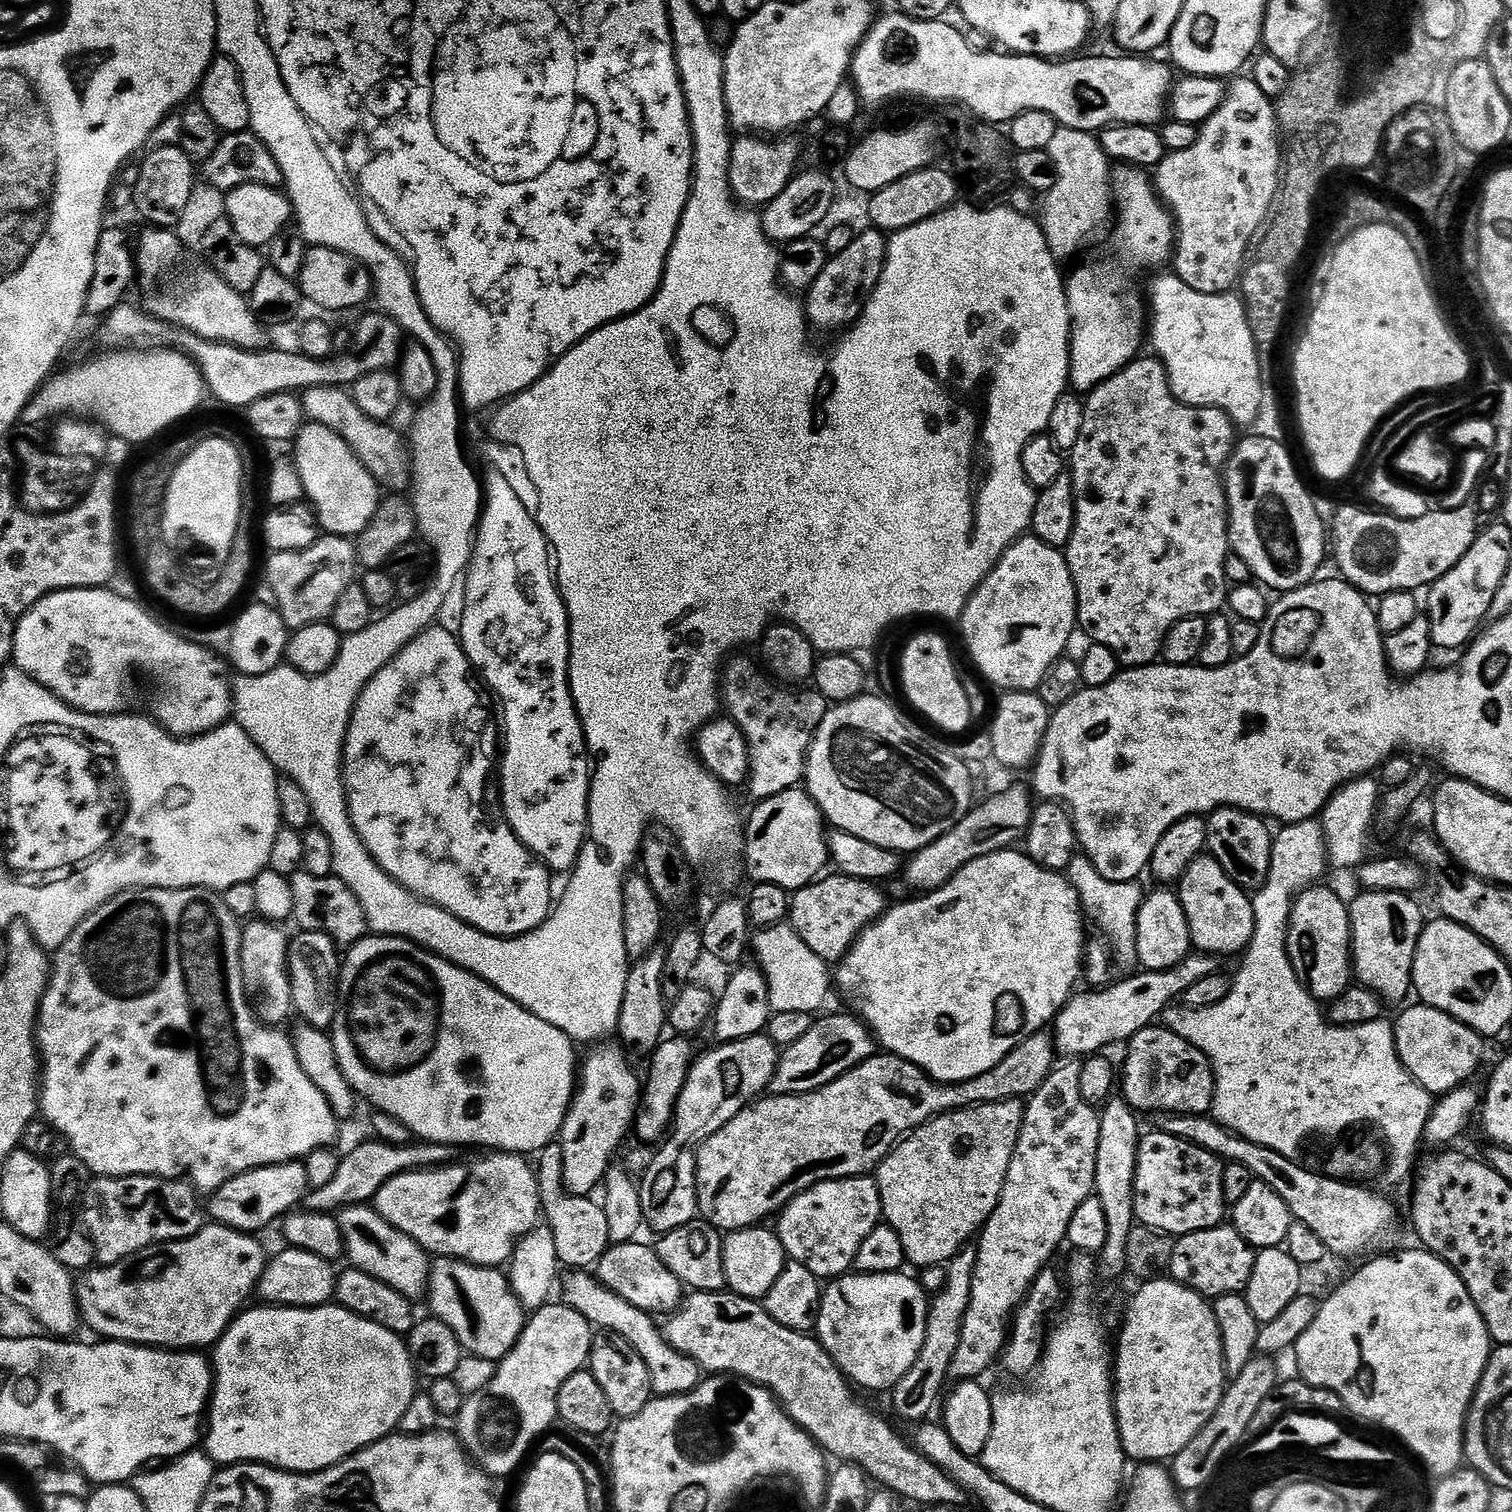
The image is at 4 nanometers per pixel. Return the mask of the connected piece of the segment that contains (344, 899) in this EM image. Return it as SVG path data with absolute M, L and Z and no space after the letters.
M301 870L295 872L290 881L293 888L292 915L295 922L300 923L299 927L303 931L326 934L340 950L351 948L353 944L357 944L359 940L369 935L368 919L362 910L362 902L358 902L358 898L354 898L354 890L350 890L350 886L346 886L346 882L342 882L335 874L326 877L315 877L314 874Z

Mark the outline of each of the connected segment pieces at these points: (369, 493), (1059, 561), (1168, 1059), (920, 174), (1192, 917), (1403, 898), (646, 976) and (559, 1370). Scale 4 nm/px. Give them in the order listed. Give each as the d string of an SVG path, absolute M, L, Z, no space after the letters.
M305 423L295 436L294 445L296 470L304 484L305 497L312 499L310 504L319 527L330 536L359 537L366 526L370 526L382 499L382 489L370 470L362 466L350 446L346 446L346 442L342 442L334 430L321 424Z
M1025 534L1020 539L1014 541L1012 545L1006 549L1004 556L996 563L996 568L989 574L986 579L980 583L980 587L976 589L969 600L968 605L964 607L964 614L958 621L958 627L964 631L964 640L968 643L968 652L972 655L972 660L976 663L976 668L989 680L992 684L997 684L1000 690L1010 692L1030 692L1039 689L1042 681L1046 678L1046 674L1058 663L1059 660L1067 653L1068 643L1074 639L1074 633L1077 631L1078 621L1076 618L1076 587L1072 581L1072 572L1068 569L1067 555L1059 548L1052 548L1046 542L1042 542L1035 534Z
M1153 1026L1138 1030L1131 1040L1127 1041L1128 1053L1122 1064L1122 1096L1128 1105L1135 1108L1137 1113L1171 1112L1173 1116L1202 1116L1212 1111L1214 1094L1216 1093L1216 1077L1205 1076L1148 1076L1144 1067L1152 1068L1155 1064L1208 1064L1206 1054L1198 1050L1186 1038L1174 1034L1167 1026Z
M940 166L923 168L917 172L904 172L901 180L886 185L880 193L876 192L871 197L869 202L871 227L885 234L900 232L952 207L958 200L956 196L958 180L951 171L949 172L943 172Z
M1211 854L1197 857L1178 881L1178 895L1188 919L1192 948L1197 953L1227 958L1247 949L1256 925L1252 901L1249 893L1232 880L1215 857Z
M1361 891L1356 901L1351 901L1348 917L1352 923L1352 966L1354 976L1363 987L1377 992L1389 1005L1404 1000L1413 991L1412 967L1414 954L1418 950L1418 938L1426 923L1426 916L1420 913L1411 895L1403 892L1370 892Z
M660 946L629 967L626 994L622 994L622 1014L618 1036L621 1036L619 1039L633 1053L636 1051L652 1054L665 1039L664 1028L666 1032L670 1024L670 1001L664 994L665 970L666 951Z
M549 1302L535 1309L527 1317L518 1342L508 1351L508 1355L496 1365L496 1373L486 1386L486 1390L478 1390L478 1394L467 1397L455 1421L455 1435L460 1437L464 1451L475 1460L476 1465L493 1478L508 1476L524 1460L528 1447L551 1426L557 1423L556 1399L558 1390L562 1390L562 1382L570 1378L570 1374L581 1371L589 1363L592 1354L594 1326L567 1302Z

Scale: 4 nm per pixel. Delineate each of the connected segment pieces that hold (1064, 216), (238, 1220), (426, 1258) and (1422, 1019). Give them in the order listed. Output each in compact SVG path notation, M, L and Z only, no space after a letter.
M1057 127L1047 151L1056 166L1056 181L1042 200L1042 227L1057 261L1065 262L1071 256L1078 255L1083 248L1098 243L1107 232L1109 235L1114 224L1114 168L1102 150L1099 139L1090 132Z
M292 1160L289 1164L271 1164L230 1178L211 1193L209 1200L212 1201L207 1201L206 1208L211 1219L239 1232L260 1234L263 1228L270 1227L272 1223L275 1225L281 1218L301 1207L310 1191L306 1165L299 1160Z
M354 1204L351 1208L340 1209L338 1219L344 1235L344 1251L347 1259L352 1259L349 1260L351 1267L360 1268L366 1274L386 1282L386 1286L394 1286L394 1290L398 1290L398 1294L403 1296L417 1298L416 1296L423 1297L427 1293L428 1279L432 1277L433 1261L421 1244L402 1234L402 1230L395 1228L390 1222L386 1222L386 1218L382 1218L375 1207L368 1204Z
M1419 1002L1413 1004L1413 1008L1406 1009L1394 1020L1396 1049L1408 1073L1433 1097L1439 1098L1471 1081L1468 1079L1479 1070L1484 1060L1486 1040L1473 1028L1458 1022L1442 1010Z

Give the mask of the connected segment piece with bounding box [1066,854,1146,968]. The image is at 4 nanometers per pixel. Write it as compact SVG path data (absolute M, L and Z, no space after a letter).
M1078 854L1070 862L1066 869L1068 881L1076 885L1080 891L1081 901L1089 902L1096 907L1096 916L1100 919L1100 928L1108 932L1106 937L1110 945L1114 960L1117 965L1128 968L1133 963L1139 961L1138 956L1138 916L1140 908L1144 905L1146 888L1140 885L1140 882L1131 880L1130 882L1110 882L1110 878L1102 878L1094 866L1094 862L1083 854Z

